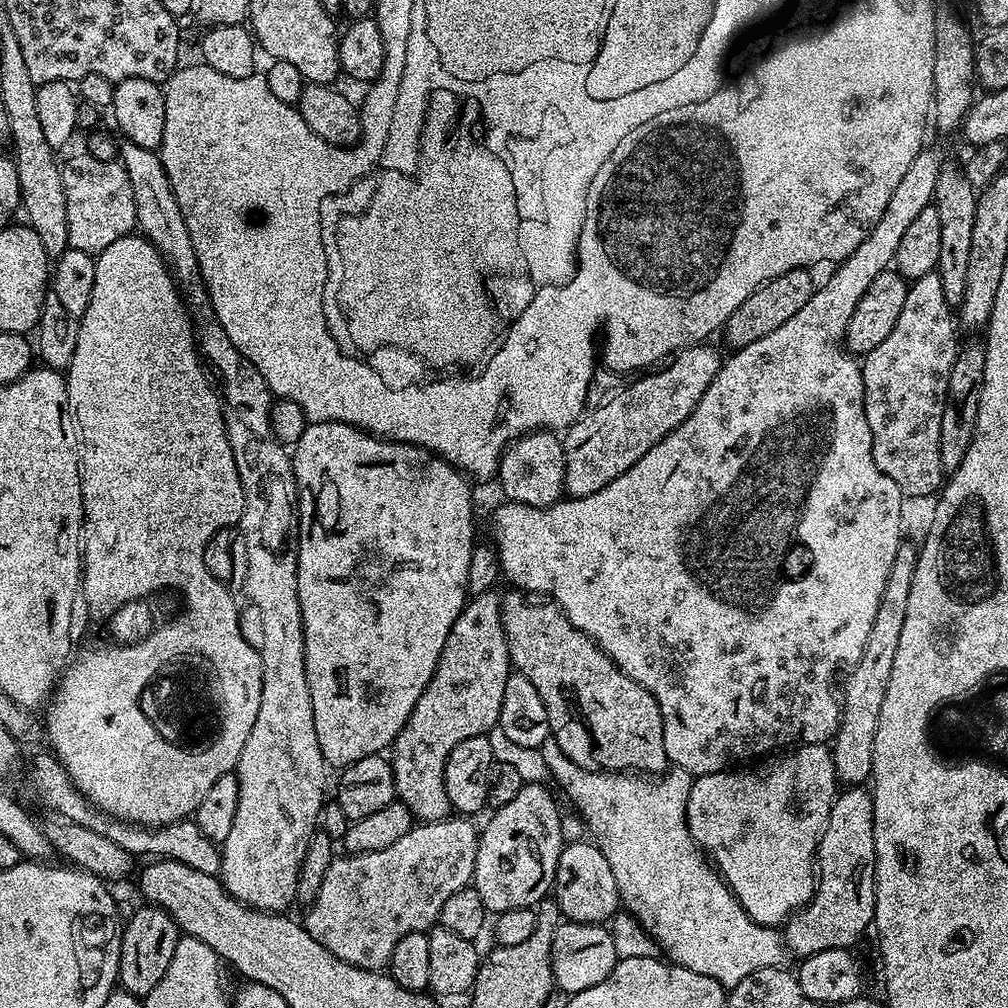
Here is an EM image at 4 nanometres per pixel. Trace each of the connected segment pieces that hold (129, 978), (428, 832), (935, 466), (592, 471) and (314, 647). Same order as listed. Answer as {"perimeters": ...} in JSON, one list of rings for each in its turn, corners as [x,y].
{"perimeters":[[[[143,906],[132,917],[127,917],[120,938],[120,974],[118,984],[123,991],[141,998],[148,996],[162,974],[166,974],[166,966],[170,966],[170,958],[174,958],[174,946],[178,946],[181,930],[168,913],[155,906]]],[[[449,818],[447,820],[420,822],[413,826],[406,834],[402,834],[402,838],[398,838],[398,842],[394,842],[394,846],[386,846],[386,850],[340,854],[332,859],[326,874],[322,874],[322,886],[319,887],[318,894],[312,899],[311,904],[307,905],[305,912],[308,913],[302,916],[304,929],[310,934],[310,938],[314,938],[314,942],[319,942],[320,945],[326,946],[326,950],[330,950],[330,954],[334,954],[334,958],[338,958],[350,966],[373,970],[383,969],[394,954],[394,946],[398,946],[398,942],[402,942],[402,938],[406,938],[406,934],[414,934],[415,932],[427,933],[439,921],[442,906],[446,906],[447,900],[450,899],[450,894],[458,894],[458,890],[462,890],[472,884],[474,862],[478,858],[480,834],[477,825],[474,826],[468,821],[471,819],[456,819],[460,820]]],[[[931,272],[909,283],[906,303],[902,305],[902,314],[898,314],[898,322],[894,322],[894,330],[890,330],[890,335],[862,360],[864,413],[866,422],[870,422],[874,466],[878,466],[886,478],[891,478],[894,486],[908,498],[935,497],[946,480],[942,458],[938,454],[938,437],[942,430],[942,410],[946,410],[950,370],[954,370],[958,351],[956,332],[958,324],[954,310],[946,302],[946,294],[942,294],[942,278],[939,272]]],[[[706,347],[685,348],[675,353],[656,370],[661,372],[641,375],[644,376],[641,380],[622,389],[601,408],[585,411],[575,424],[567,428],[562,443],[566,462],[564,490],[569,497],[594,494],[602,490],[602,486],[610,486],[610,482],[614,482],[618,474],[626,474],[626,470],[630,470],[630,466],[634,466],[650,446],[666,438],[666,434],[690,418],[694,406],[698,406],[698,398],[706,394],[706,386],[714,382],[722,363],[722,356]]],[[[318,422],[309,423],[307,430],[298,438],[298,442],[291,449],[292,469],[296,479],[296,506],[300,509],[300,545],[298,546],[298,606],[302,610],[302,630],[304,631],[304,657],[306,658],[306,686],[310,686],[310,706],[314,706],[314,734],[318,734],[318,746],[324,755],[325,765],[337,764],[337,769],[343,770],[348,765],[358,762],[367,756],[383,753],[395,740],[397,734],[406,726],[406,718],[410,718],[410,710],[422,698],[422,690],[432,681],[434,670],[438,666],[438,658],[446,646],[446,638],[454,626],[454,622],[460,617],[460,611],[468,603],[468,579],[470,578],[470,560],[472,552],[476,549],[478,537],[476,537],[476,516],[472,513],[472,488],[469,477],[450,462],[436,456],[430,450],[419,448],[417,444],[397,444],[395,440],[381,440],[370,432],[363,432],[352,424],[342,422]]]]}

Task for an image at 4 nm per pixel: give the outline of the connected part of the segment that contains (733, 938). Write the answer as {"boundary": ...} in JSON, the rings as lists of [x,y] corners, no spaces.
{"boundary":[[[554,739],[545,740],[539,749],[542,758],[546,758],[551,779],[556,779],[555,787],[560,787],[565,798],[576,807],[588,827],[587,835],[606,857],[606,863],[614,873],[614,882],[618,882],[621,905],[647,930],[649,936],[655,938],[657,949],[671,963],[694,970],[694,974],[706,974],[706,978],[714,978],[726,990],[738,986],[738,982],[754,974],[754,970],[785,963],[783,935],[775,927],[754,922],[754,918],[742,910],[738,898],[734,898],[728,884],[690,834],[686,806],[694,779],[691,772],[675,766],[655,778],[631,772],[591,772],[566,758],[566,754],[562,754],[562,746],[558,746]]]}

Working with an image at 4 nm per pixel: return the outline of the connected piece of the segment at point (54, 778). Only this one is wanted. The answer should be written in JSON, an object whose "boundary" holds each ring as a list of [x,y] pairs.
{"boundary":[[[48,750],[35,753],[32,769],[28,772],[28,780],[36,787],[36,796],[44,808],[49,808],[61,821],[78,826],[86,826],[86,830],[94,830],[94,834],[102,834],[102,838],[110,838],[117,846],[122,846],[133,858],[163,858],[177,860],[194,870],[202,870],[202,874],[216,876],[220,871],[221,849],[202,830],[198,830],[195,819],[176,820],[173,824],[149,826],[147,824],[132,824],[128,820],[117,820],[114,816],[100,808],[95,808],[87,798],[79,792],[72,779],[66,774],[55,755]]]}

